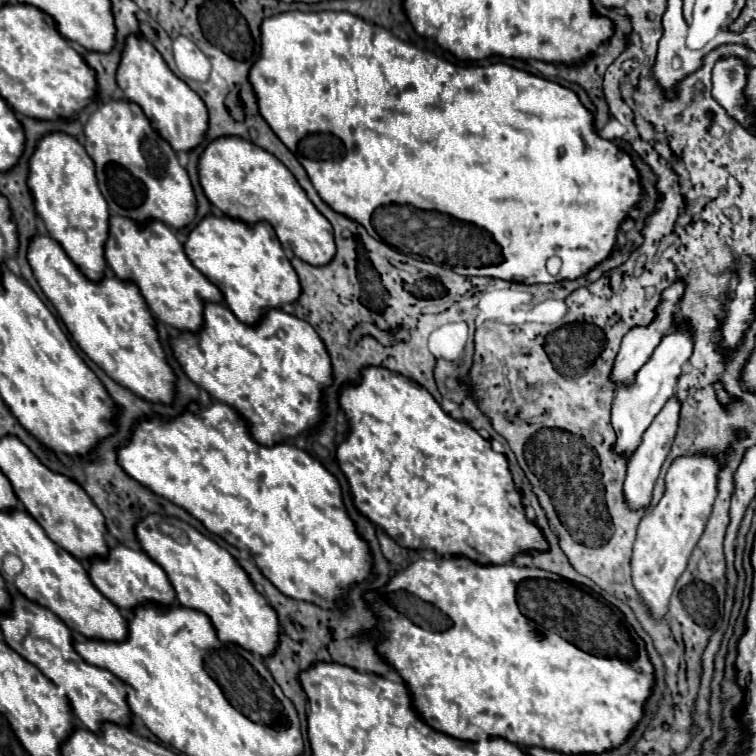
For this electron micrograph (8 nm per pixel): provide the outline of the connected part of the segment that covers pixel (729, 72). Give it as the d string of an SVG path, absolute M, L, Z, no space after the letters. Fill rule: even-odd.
M722 59L714 65L712 71L712 95L714 99L732 115L736 121L744 123L744 127L752 129L752 115L744 109L742 89L746 85L746 67L740 59Z

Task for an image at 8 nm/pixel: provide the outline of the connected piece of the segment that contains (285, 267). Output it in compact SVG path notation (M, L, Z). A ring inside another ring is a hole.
M206 215L190 231L184 253L192 265L222 291L228 309L242 323L256 323L268 309L294 303L300 295L298 275L284 255L274 229L266 221L250 225L226 215Z

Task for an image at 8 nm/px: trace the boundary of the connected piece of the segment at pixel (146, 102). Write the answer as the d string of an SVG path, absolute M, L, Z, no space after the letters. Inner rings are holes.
M138 33L126 37L116 81L124 91L124 97L142 107L152 127L156 127L156 131L172 145L172 149L190 151L204 139L208 129L208 111L204 101L168 69L162 55L144 35Z

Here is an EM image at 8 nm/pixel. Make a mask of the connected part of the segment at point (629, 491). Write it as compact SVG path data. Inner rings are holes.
M670 399L664 409L660 411L660 415L656 415L656 419L652 421L652 425L648 427L648 431L644 433L642 445L628 457L628 471L626 471L626 481L624 481L624 499L628 509L638 511L638 509L646 509L650 505L652 499L652 489L654 483L660 475L662 463L672 447L674 435L676 435L676 427L678 427L678 413L680 413L680 403L676 403L676 399Z

